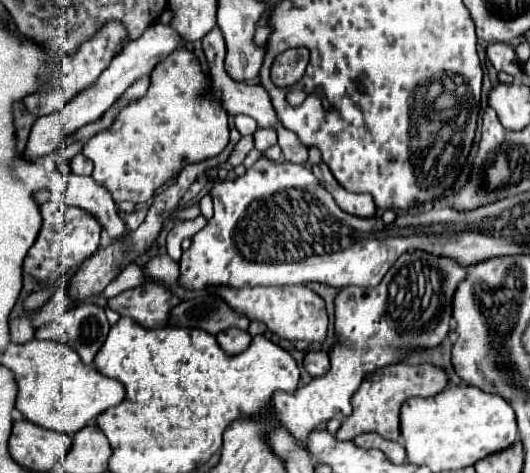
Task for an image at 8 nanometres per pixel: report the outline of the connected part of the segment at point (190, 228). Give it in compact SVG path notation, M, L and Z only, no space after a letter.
M195 217L191 221L179 221L167 235L167 255L173 259L173 261L179 261L181 259L181 243L183 239L195 235L197 231L201 231L205 227L207 219L205 217Z

